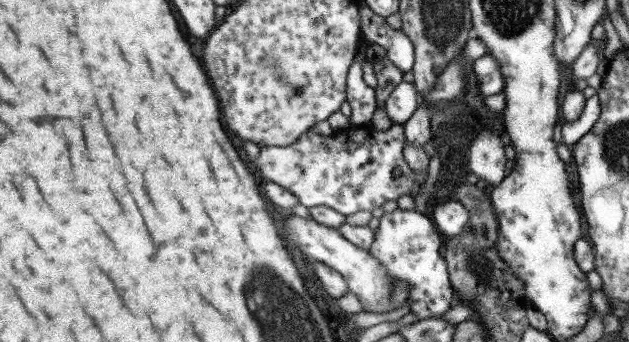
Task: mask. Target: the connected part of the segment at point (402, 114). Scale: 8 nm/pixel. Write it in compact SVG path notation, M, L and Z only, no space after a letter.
M401 81L391 91L383 107L391 124L402 124L411 117L418 104L419 95L413 91L413 84Z

